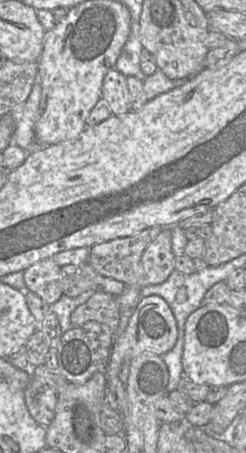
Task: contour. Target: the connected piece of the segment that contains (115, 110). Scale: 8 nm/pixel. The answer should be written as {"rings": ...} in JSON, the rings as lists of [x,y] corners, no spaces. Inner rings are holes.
{"rings":[[[115,69],[110,70],[103,79],[101,98],[108,103],[112,115],[124,115],[131,111],[126,80],[126,76]]]}

